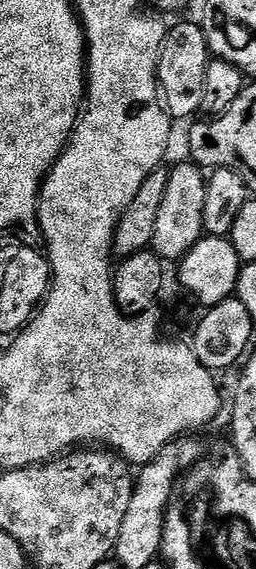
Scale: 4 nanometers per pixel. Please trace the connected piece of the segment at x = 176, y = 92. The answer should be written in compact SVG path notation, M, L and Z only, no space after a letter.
M197 20L171 24L162 45L162 54L158 60L158 83L164 108L171 118L193 118L202 108L204 99L204 79L210 66L212 54L205 31Z

